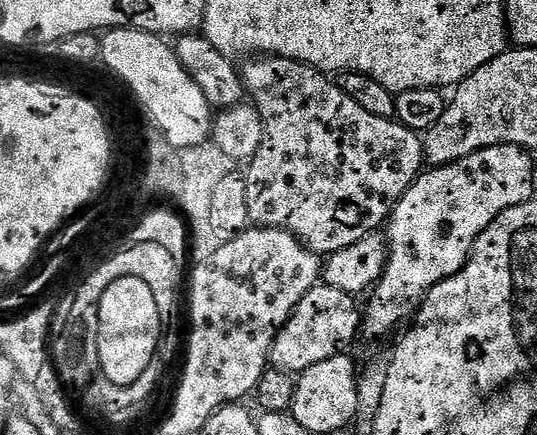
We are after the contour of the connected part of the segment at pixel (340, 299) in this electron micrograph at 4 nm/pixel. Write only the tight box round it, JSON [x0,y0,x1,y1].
[268,284,361,375]

